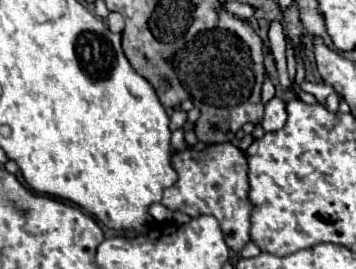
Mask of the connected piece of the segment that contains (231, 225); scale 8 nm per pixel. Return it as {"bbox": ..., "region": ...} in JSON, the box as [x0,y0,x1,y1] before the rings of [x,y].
{"bbox":[162,142,252,252],"region":[[[230,142],[212,144],[206,150],[184,150],[174,152],[172,166],[178,172],[178,180],[174,186],[164,190],[162,204],[170,210],[180,210],[192,218],[202,214],[212,214],[224,232],[228,248],[234,252],[242,252],[242,248],[250,242],[250,218],[252,218],[252,202],[250,202],[250,182],[248,182],[248,162],[240,148]]]}

